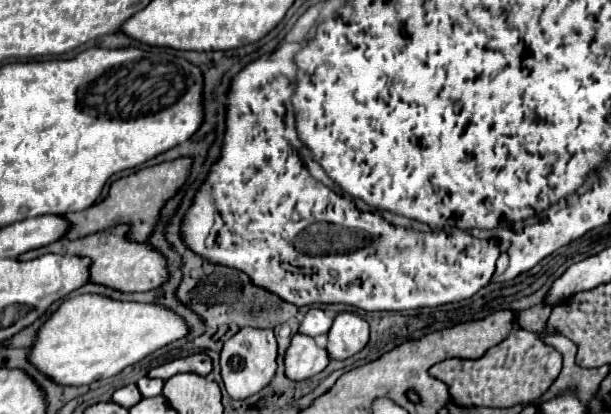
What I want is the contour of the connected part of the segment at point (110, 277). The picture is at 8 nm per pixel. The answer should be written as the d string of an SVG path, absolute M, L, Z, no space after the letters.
M111 228L105 234L91 234L79 240L57 240L53 244L41 246L37 250L29 250L27 254L21 254L17 260L33 260L41 254L73 254L79 258L89 258L89 282L107 286L111 290L119 292L145 292L159 288L167 280L167 268L165 268L165 258L151 250L147 244L133 244L123 236L123 228Z

